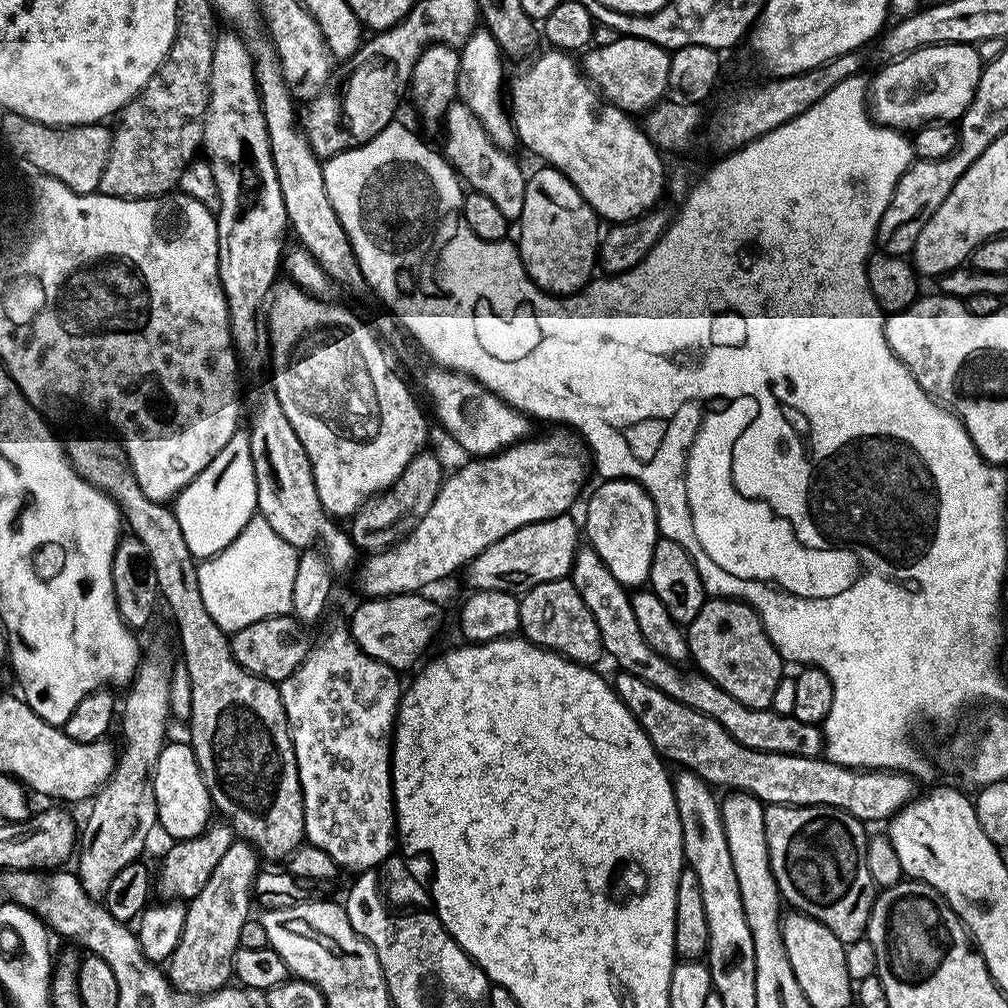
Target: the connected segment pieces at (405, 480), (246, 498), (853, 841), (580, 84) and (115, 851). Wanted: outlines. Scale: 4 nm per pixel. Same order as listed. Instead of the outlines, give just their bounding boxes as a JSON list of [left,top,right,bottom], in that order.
[[350,450,446,554],[172,427,257,560],[764,804,878,946],[510,50,666,222],[74,644,173,902]]

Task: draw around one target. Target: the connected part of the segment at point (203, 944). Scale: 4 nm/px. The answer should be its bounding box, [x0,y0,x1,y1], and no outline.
[166,839,262,997]

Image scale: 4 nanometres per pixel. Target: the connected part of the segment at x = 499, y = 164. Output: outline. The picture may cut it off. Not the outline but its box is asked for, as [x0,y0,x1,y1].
[442,102,526,222]

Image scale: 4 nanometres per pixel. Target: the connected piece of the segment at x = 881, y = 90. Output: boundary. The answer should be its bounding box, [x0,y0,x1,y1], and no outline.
[870,44,982,130]

